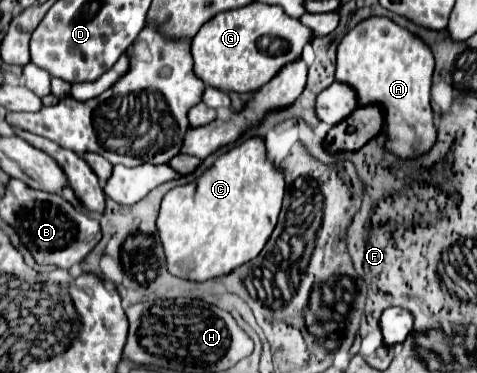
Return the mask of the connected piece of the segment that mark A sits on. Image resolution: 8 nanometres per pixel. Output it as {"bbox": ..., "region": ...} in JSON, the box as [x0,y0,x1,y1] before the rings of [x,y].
{"bbox":[336,18,436,160],"region":[[[368,18],[360,22],[354,30],[350,30],[340,46],[338,46],[338,64],[336,64],[336,82],[350,84],[356,90],[356,98],[360,106],[378,104],[384,110],[384,130],[388,140],[384,142],[386,152],[410,160],[416,154],[426,154],[436,142],[436,126],[434,126],[434,112],[430,106],[430,84],[434,72],[434,58],[428,46],[412,36],[406,28],[400,28],[390,18]]]}

